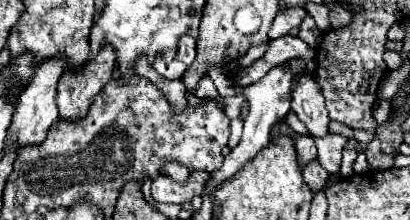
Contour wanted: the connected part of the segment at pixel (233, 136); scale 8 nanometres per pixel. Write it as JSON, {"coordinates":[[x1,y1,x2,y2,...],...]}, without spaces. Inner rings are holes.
{"coordinates":[[233,119,230,121,230,136,228,146,233,148,239,143,243,131,243,121,241,119]]}

